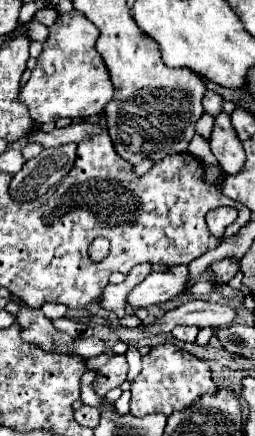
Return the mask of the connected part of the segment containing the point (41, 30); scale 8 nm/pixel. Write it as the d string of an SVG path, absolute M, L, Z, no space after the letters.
M32 20L20 28L26 28L30 32L30 40L38 40L38 42L44 42L48 38L48 28L44 24L40 24L38 20Z

